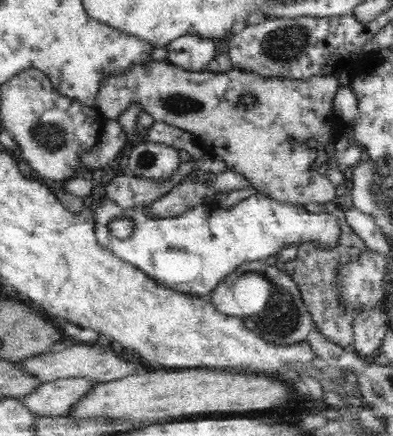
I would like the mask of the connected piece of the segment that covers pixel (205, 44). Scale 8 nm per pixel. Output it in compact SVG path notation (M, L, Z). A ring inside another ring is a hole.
M184 35L166 45L168 62L186 71L202 72L216 57L216 45L212 38L200 35Z

